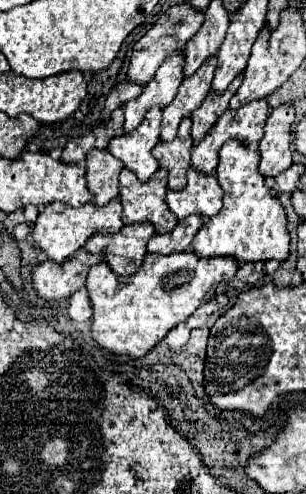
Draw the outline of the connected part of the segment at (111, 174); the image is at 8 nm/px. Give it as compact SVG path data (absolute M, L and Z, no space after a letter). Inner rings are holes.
M92 149L86 155L86 185L94 195L92 205L102 207L118 197L118 175L122 167L106 149Z

